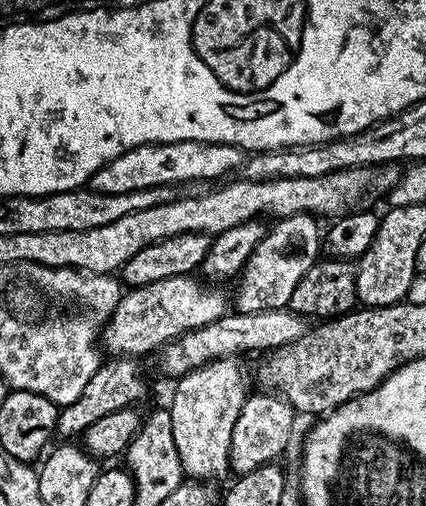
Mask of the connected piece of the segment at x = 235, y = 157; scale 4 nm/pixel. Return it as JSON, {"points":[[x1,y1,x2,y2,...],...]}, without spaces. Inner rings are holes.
{"points":[[183,140,177,144,143,144,140,148,130,150,118,158,114,158,106,166,102,166,93,174,90,186,95,192,102,194,126,194,130,190,142,190,150,186,163,184,182,184,190,180,215,181,215,176,227,177,241,167,246,159,245,153,235,144,201,144,198,140]]}

